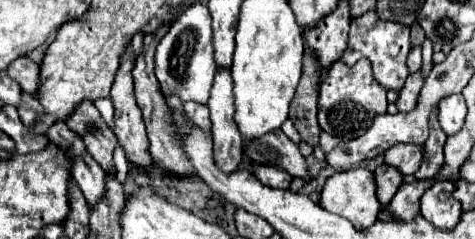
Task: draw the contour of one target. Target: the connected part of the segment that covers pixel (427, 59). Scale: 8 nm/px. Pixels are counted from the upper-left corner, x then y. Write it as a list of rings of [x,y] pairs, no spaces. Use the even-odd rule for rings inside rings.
[[[426,38],[426,42],[422,44],[422,68],[420,68],[420,72],[426,78],[430,74],[430,70],[432,70],[432,44]]]

